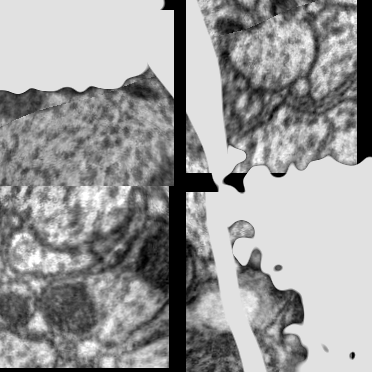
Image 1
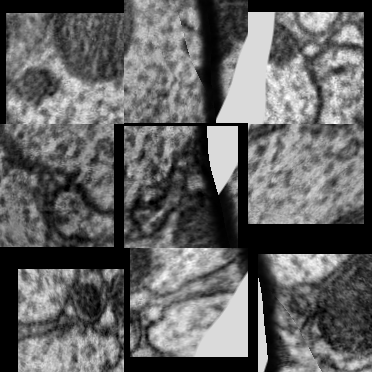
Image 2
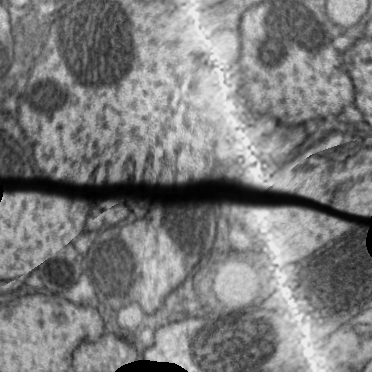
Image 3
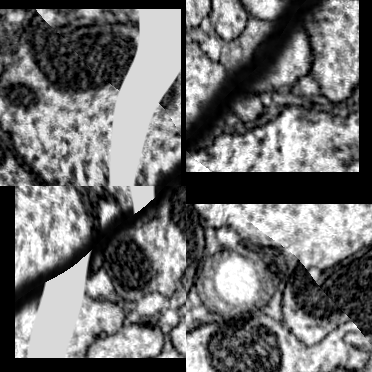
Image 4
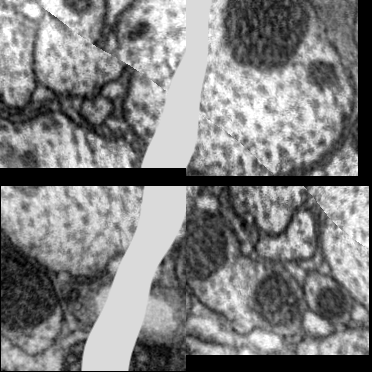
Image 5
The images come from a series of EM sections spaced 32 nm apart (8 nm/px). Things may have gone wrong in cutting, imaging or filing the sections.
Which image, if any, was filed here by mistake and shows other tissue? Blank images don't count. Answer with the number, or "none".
none

